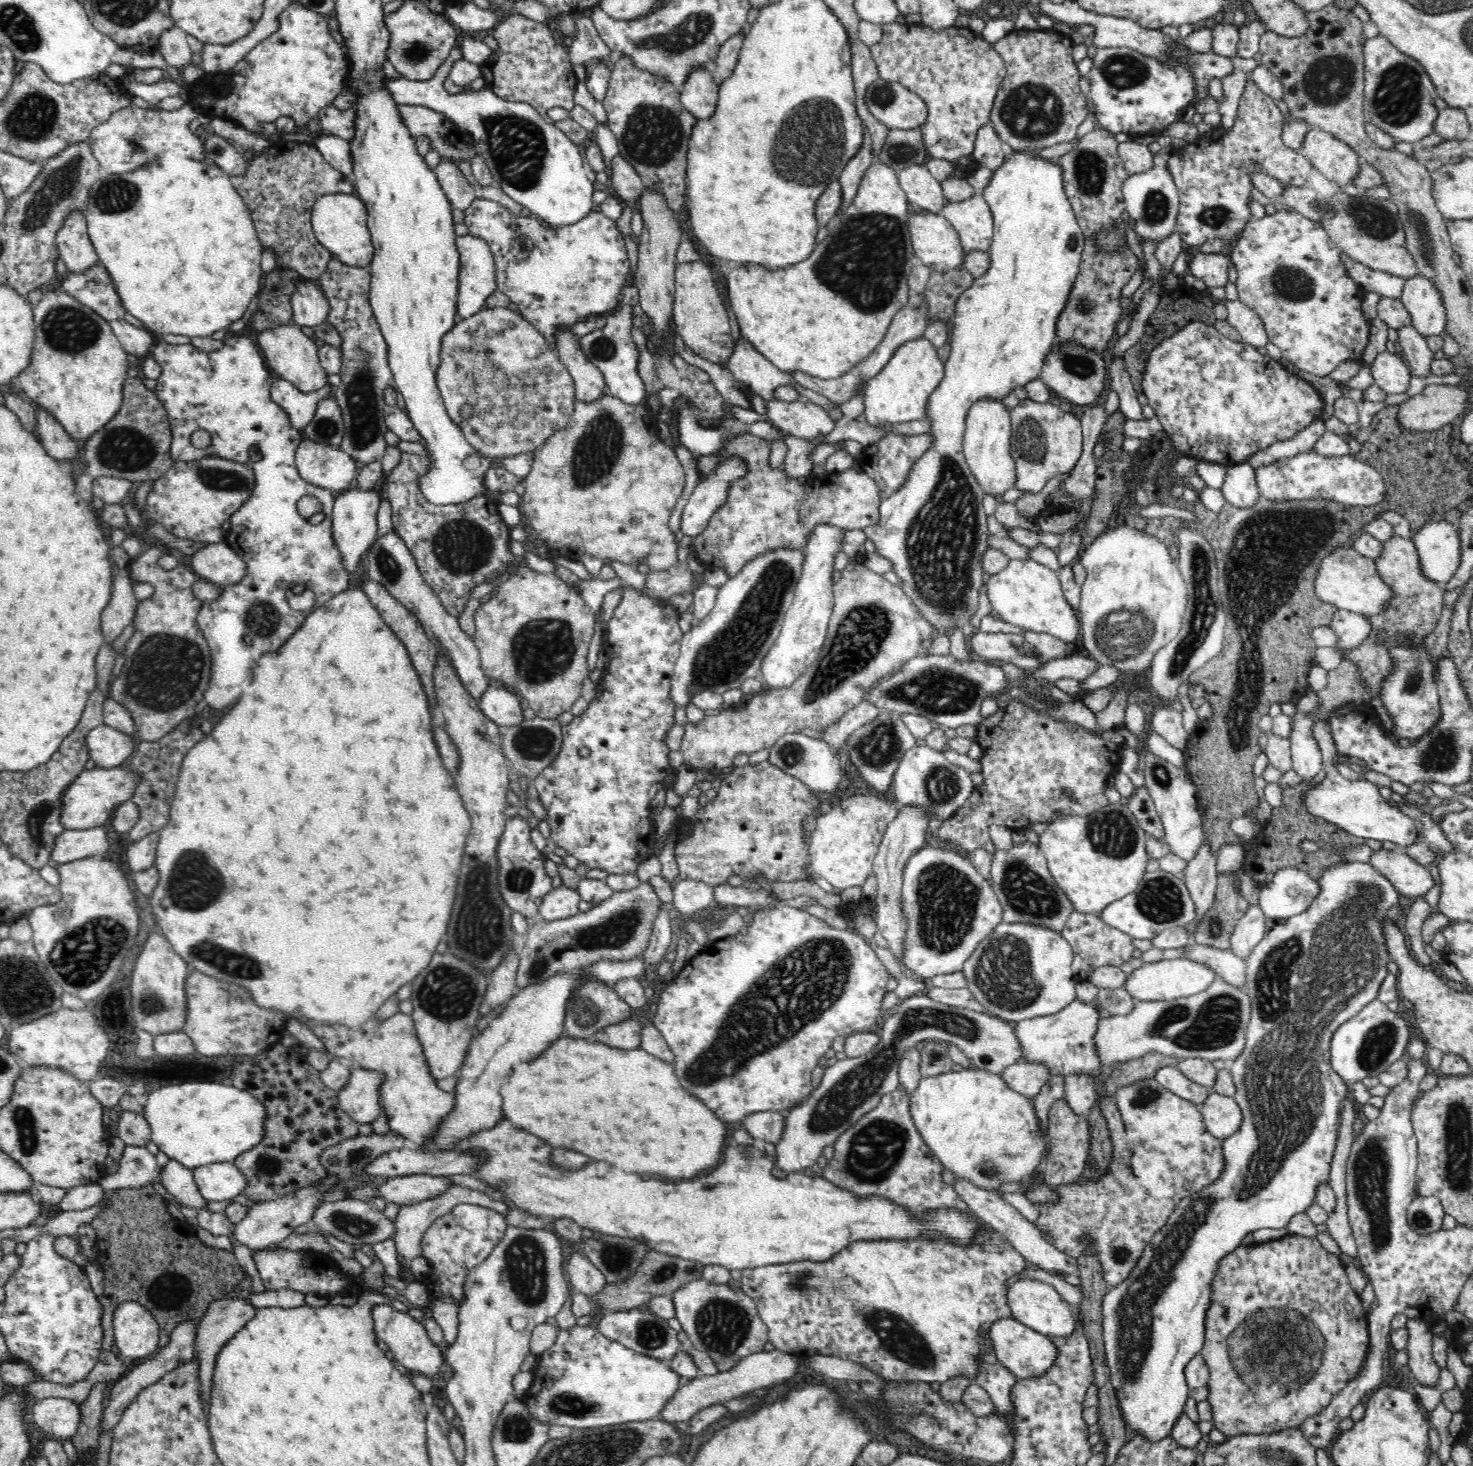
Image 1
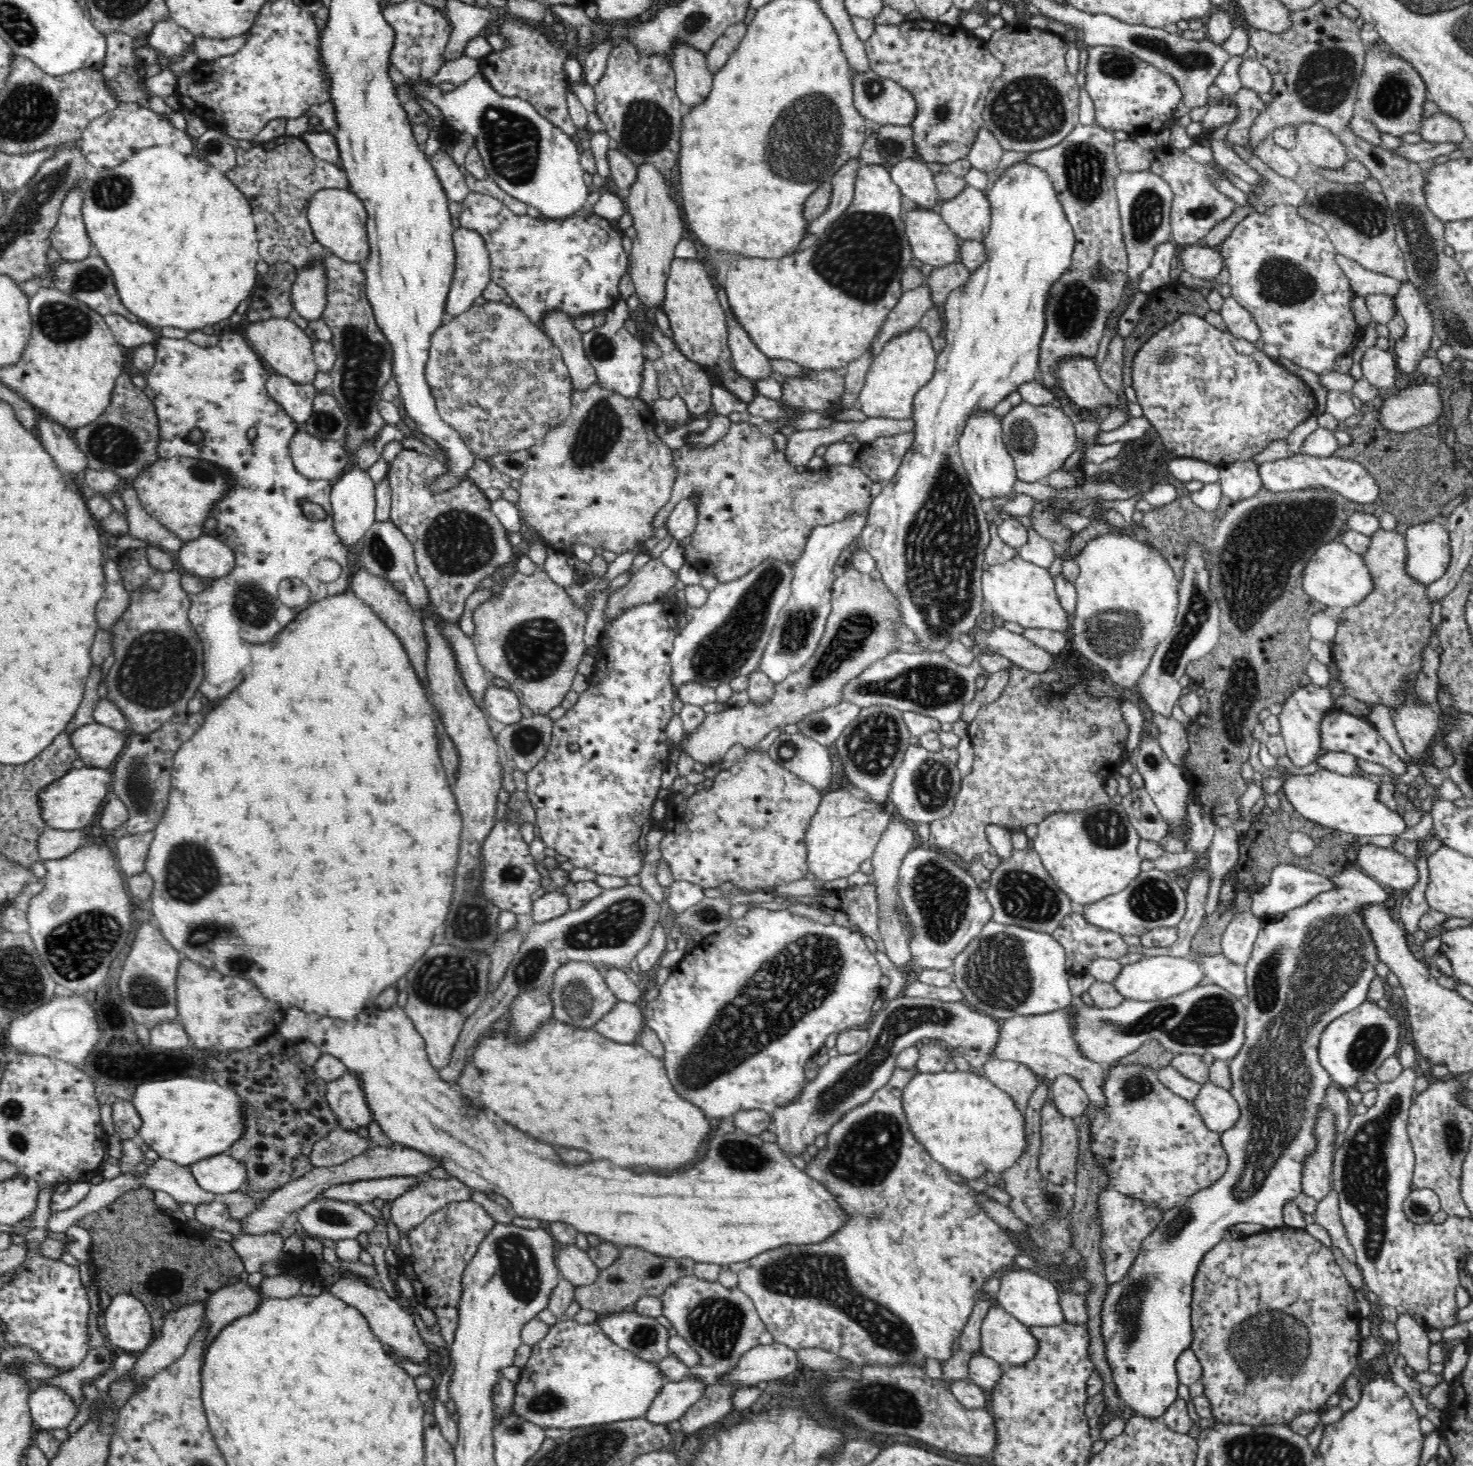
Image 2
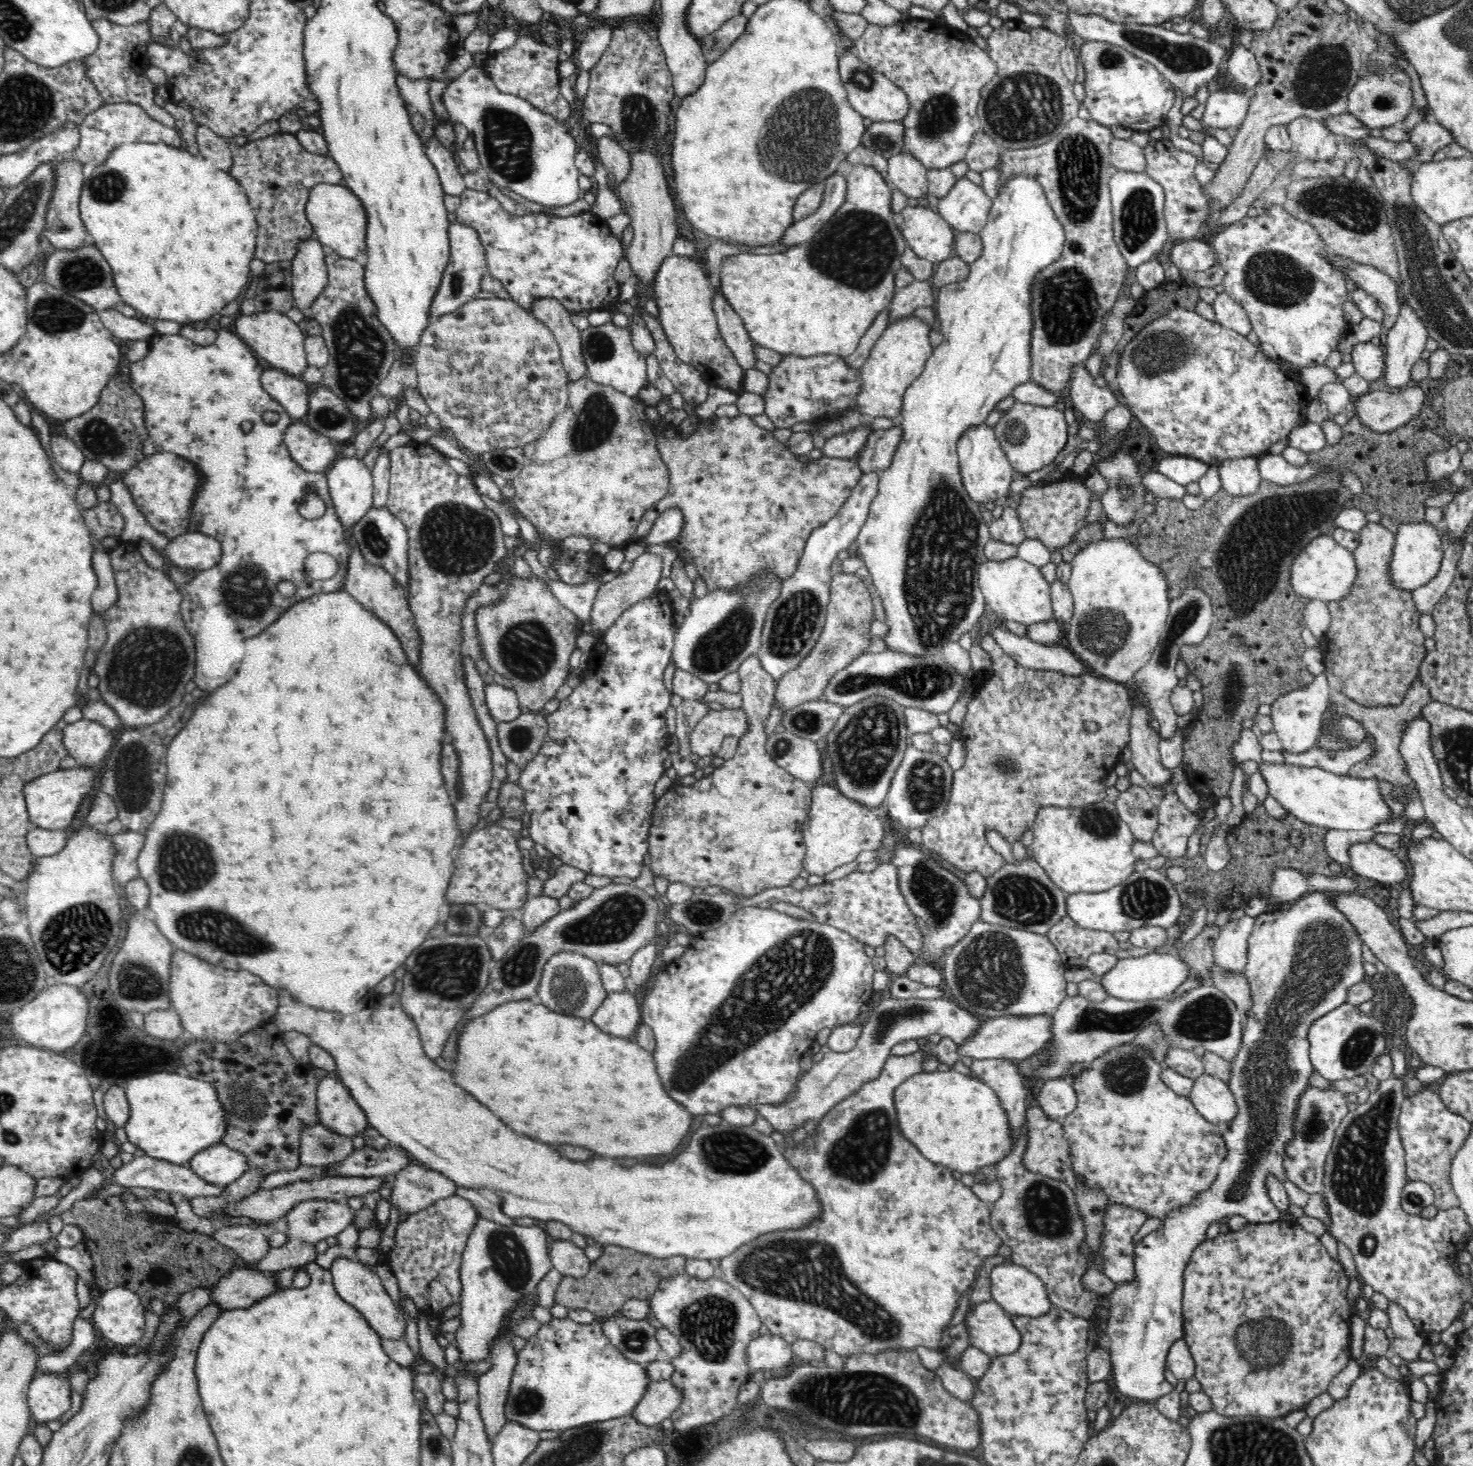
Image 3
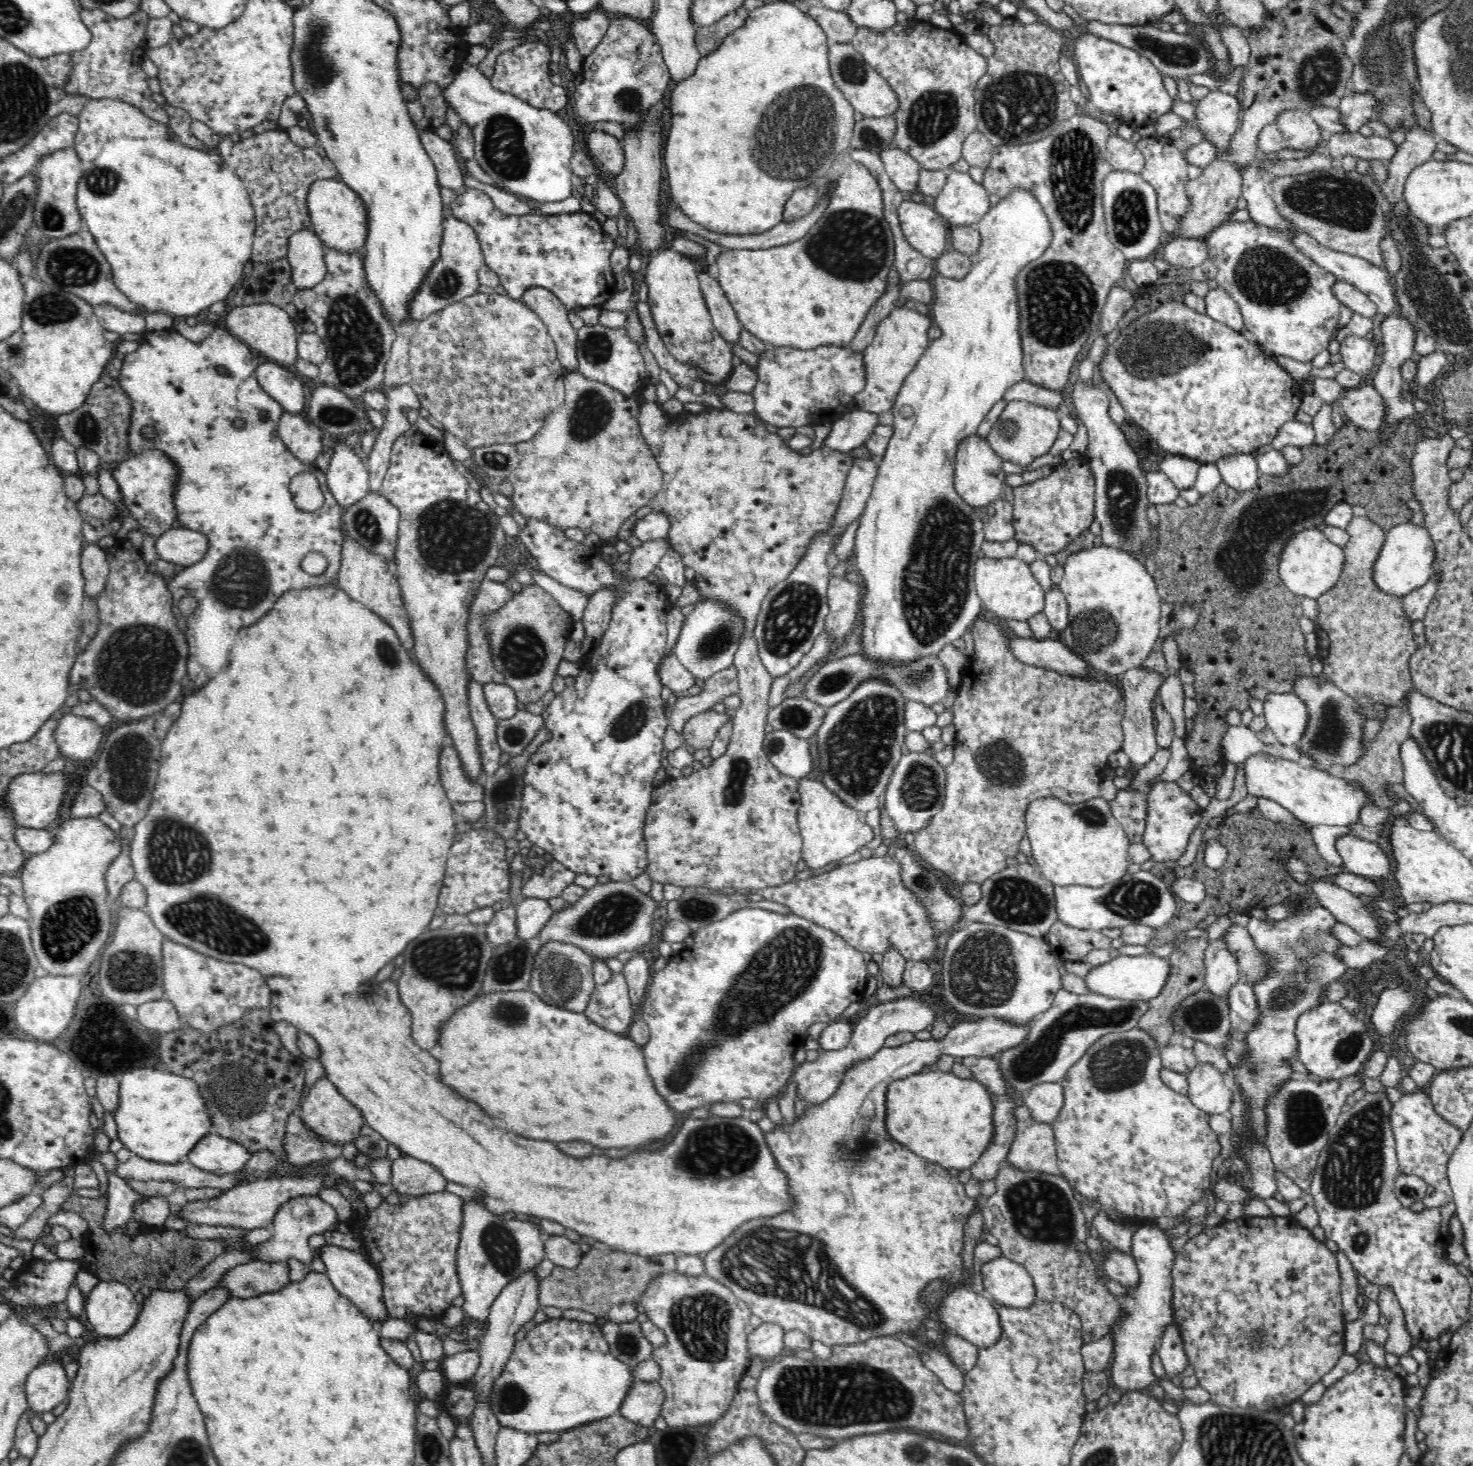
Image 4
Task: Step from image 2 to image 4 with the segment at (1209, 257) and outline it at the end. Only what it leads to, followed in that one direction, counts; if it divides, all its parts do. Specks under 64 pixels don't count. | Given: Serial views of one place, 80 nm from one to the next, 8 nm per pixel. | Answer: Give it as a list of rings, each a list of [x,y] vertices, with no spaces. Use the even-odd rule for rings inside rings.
[[[1176,237],[1166,240],[1160,249],[1163,259],[1175,268],[1189,271],[1206,262],[1208,256],[1206,241]]]

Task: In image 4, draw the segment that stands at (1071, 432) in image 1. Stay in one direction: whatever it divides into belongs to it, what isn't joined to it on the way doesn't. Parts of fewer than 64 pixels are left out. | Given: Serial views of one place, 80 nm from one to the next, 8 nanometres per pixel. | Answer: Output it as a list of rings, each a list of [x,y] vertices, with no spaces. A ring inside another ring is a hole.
[[[1012,400],[1007,402],[997,422],[986,436],[986,442],[994,449],[994,454],[1003,461],[1008,460],[1018,466],[1028,466],[1038,456],[1046,456],[1060,432],[1060,419],[1058,411],[1023,400]]]

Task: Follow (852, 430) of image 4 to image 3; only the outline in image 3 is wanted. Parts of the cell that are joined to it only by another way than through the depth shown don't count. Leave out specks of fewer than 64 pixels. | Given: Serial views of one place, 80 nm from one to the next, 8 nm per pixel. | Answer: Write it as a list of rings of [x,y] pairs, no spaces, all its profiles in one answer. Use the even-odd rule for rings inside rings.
[[[868,422],[854,426],[855,431],[849,433],[840,432],[832,438],[826,438],[823,446],[823,454],[830,457],[854,459],[866,444],[868,435],[871,433]]]

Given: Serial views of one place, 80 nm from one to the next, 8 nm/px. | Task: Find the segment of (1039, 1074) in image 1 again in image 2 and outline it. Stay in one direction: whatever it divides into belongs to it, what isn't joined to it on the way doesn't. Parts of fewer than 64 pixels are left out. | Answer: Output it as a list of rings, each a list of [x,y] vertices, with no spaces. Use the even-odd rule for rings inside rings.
[[[993,1058],[978,1072],[986,1076],[997,1088],[1008,1093],[1014,1107],[1022,1112],[1026,1110],[1028,1100],[1039,1086],[1038,1076],[1030,1067],[1012,1060]]]

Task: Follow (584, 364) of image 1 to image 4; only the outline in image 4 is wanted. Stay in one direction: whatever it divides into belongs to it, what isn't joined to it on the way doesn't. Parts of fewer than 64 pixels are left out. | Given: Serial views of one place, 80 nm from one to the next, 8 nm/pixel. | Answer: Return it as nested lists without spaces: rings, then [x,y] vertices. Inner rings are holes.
[[[536,284],[528,285],[523,290],[521,301],[546,325],[551,340],[554,340],[558,360],[566,371],[578,371],[575,364],[577,331],[570,325],[567,308],[562,301],[548,288]]]

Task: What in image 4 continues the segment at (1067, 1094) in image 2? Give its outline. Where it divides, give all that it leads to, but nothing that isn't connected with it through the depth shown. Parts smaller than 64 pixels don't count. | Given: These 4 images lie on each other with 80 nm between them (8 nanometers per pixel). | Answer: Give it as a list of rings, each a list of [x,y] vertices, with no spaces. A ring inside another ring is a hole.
[[[1046,1082],[1025,1092],[1021,1099],[1033,1122],[1050,1124],[1062,1105],[1062,1089],[1059,1082]]]

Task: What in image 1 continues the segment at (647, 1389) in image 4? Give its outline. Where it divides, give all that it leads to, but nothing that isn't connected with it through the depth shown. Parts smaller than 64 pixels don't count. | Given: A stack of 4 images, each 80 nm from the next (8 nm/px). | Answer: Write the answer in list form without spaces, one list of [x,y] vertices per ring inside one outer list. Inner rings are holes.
[[[775,1348],[773,1351],[765,1351],[765,1349],[758,1350],[748,1354],[746,1358],[736,1363],[734,1368],[727,1371],[719,1372],[712,1375],[698,1375],[696,1378],[681,1384],[680,1388],[676,1390],[676,1394],[666,1402],[666,1406],[660,1410],[660,1420],[672,1422],[688,1422],[696,1412],[700,1412],[702,1408],[708,1408],[712,1404],[724,1404],[744,1392],[758,1390],[758,1388],[765,1388],[773,1386],[781,1380],[786,1380],[794,1376],[796,1368],[800,1363],[800,1358],[794,1354],[788,1354]]]

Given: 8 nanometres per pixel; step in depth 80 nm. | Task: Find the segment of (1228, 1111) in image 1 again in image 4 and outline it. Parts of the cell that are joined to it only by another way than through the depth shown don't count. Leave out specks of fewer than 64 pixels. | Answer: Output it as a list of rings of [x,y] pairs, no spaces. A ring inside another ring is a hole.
[[[1197,1062],[1186,1074],[1189,1099],[1210,1114],[1226,1114],[1232,1106],[1232,1091],[1227,1078],[1209,1062]]]

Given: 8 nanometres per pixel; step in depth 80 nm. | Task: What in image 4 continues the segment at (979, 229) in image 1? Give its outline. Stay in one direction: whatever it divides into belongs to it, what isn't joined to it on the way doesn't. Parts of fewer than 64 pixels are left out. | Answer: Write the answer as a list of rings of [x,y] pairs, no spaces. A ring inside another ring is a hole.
[[[947,171],[946,182],[934,202],[934,210],[948,225],[972,226],[990,210],[989,194],[964,172]]]

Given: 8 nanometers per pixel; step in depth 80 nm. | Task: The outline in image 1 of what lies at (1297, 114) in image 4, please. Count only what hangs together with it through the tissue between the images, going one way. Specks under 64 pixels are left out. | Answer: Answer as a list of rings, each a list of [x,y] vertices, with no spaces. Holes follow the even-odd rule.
[[[1312,128],[1304,137],[1300,154],[1308,158],[1328,180],[1340,187],[1351,185],[1363,161],[1343,140]]]

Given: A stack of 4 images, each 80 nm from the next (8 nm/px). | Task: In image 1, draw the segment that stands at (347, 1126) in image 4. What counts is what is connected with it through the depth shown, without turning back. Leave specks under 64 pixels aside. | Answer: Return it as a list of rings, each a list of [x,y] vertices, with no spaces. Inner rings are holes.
[[[351,1069],[346,1087],[336,1092],[338,1107],[360,1124],[371,1124],[381,1115],[382,1105],[378,1102],[378,1088],[383,1076],[377,1072]]]

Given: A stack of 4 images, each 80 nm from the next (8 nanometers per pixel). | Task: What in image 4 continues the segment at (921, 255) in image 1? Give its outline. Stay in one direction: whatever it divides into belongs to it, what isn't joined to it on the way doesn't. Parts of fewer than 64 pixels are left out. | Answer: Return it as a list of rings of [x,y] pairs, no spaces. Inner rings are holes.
[[[906,198],[895,210],[906,240],[920,254],[936,259],[950,247],[949,225],[934,209]]]

